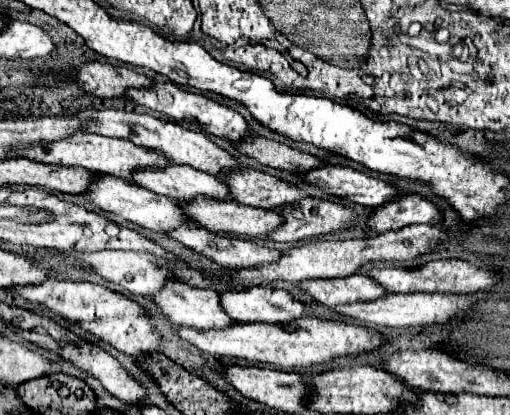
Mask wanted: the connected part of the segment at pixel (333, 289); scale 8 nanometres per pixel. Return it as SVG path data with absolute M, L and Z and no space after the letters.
M355 272L347 278L303 280L299 286L301 286L301 290L305 290L313 298L313 302L325 304L329 308L339 306L339 304L375 300L385 294L383 288L375 286L375 282L361 272Z

